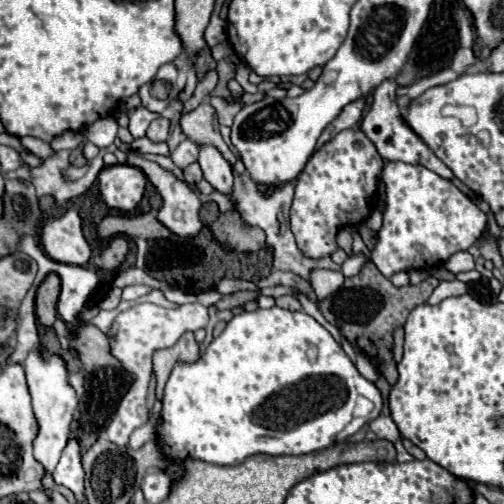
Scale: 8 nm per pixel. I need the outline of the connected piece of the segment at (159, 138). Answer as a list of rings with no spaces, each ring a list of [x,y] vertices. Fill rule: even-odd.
[[[160,117],[160,119],[154,119],[154,121],[150,123],[150,127],[148,127],[148,131],[146,131],[146,137],[148,137],[150,141],[154,141],[154,143],[162,143],[162,141],[166,141],[168,131],[170,131],[170,121],[164,119],[164,117]]]

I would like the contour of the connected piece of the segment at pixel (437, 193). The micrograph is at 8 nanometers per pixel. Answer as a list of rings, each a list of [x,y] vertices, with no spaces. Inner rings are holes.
[[[388,161],[382,171],[382,181],[386,185],[384,223],[370,259],[384,277],[440,265],[448,261],[452,253],[476,245],[484,233],[486,215],[458,187],[434,171],[422,165]]]

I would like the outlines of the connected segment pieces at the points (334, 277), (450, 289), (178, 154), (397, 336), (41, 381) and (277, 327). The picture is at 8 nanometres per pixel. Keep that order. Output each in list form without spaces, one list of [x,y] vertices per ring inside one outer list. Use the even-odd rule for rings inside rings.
[[[316,269],[310,273],[310,285],[318,301],[324,301],[324,297],[332,295],[340,285],[344,285],[344,275],[338,271],[326,271],[326,269]]]
[[[454,279],[454,281],[442,281],[434,289],[434,293],[430,295],[428,303],[430,305],[436,305],[436,303],[440,303],[446,297],[456,297],[456,295],[464,295],[464,293],[466,293],[466,285],[462,281],[458,281],[458,279]]]
[[[184,139],[178,145],[178,149],[172,153],[172,161],[176,167],[186,169],[190,163],[194,163],[198,159],[198,153],[200,153],[200,147],[196,143],[192,143],[190,139]]]
[[[398,327],[394,332],[394,347],[393,355],[395,361],[398,363],[401,361],[403,356],[403,345],[404,345],[404,330],[402,327]]]
[[[32,351],[24,363],[24,371],[26,371],[26,381],[28,381],[28,391],[32,397],[34,417],[38,423],[38,435],[34,441],[34,457],[44,467],[42,491],[46,495],[52,495],[56,487],[56,483],[52,481],[52,473],[56,469],[56,461],[60,461],[60,453],[64,451],[64,445],[68,443],[72,413],[78,405],[78,399],[76,399],[74,389],[68,385],[68,371],[60,357],[52,355],[50,359],[42,359],[40,351]]]
[[[274,305],[270,309],[256,309],[252,313],[242,311],[242,313],[234,315],[232,321],[226,325],[226,329],[208,345],[206,353],[196,363],[190,363],[190,365],[188,363],[178,363],[172,369],[172,375],[170,375],[170,379],[166,383],[166,389],[164,389],[162,413],[160,413],[160,421],[158,421],[156,431],[158,431],[158,441],[162,445],[164,455],[168,455],[170,459],[202,459],[202,461],[208,461],[208,463],[214,463],[214,465],[238,465],[246,457],[252,457],[252,455],[258,455],[258,453],[266,453],[266,455],[304,455],[304,453],[312,453],[312,451],[330,447],[332,443],[344,441],[346,437],[354,435],[362,425],[376,419],[382,413],[382,405],[384,405],[384,399],[382,399],[380,389],[358,373],[354,363],[342,351],[342,347],[332,339],[332,335],[318,321],[314,321],[304,311],[288,311],[288,309],[282,309],[282,307]],[[310,343],[318,347],[318,357],[316,357],[314,363],[308,361],[308,357],[306,357],[306,349],[308,349]],[[358,397],[366,397],[368,401],[374,403],[374,409],[364,417],[358,417],[354,413]]]

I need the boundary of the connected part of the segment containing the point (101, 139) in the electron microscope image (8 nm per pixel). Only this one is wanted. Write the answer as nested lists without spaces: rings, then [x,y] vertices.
[[[102,117],[102,119],[98,119],[96,123],[92,123],[92,125],[84,131],[84,137],[86,137],[90,143],[94,143],[94,145],[98,145],[98,147],[102,149],[102,147],[112,145],[112,141],[116,139],[116,133],[118,133],[118,123],[116,123],[116,119],[114,119],[114,117]]]

